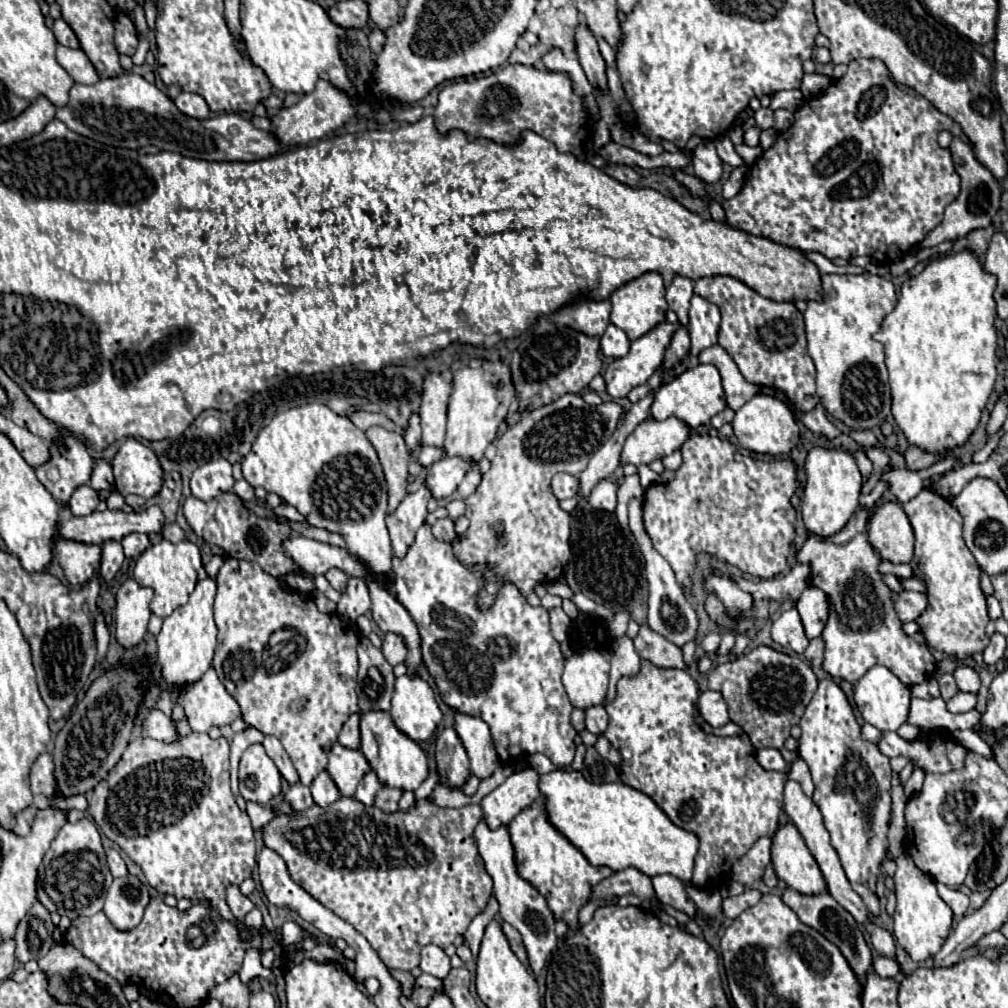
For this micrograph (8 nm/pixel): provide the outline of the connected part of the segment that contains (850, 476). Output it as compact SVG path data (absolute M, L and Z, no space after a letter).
M814 448L806 458L806 490L802 500L802 518L810 534L830 538L840 532L858 508L862 474L850 452L836 448Z

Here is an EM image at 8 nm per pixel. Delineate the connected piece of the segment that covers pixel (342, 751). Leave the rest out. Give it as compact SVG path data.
M334 744L328 756L326 772L330 774L342 796L354 796L354 788L358 786L358 780L362 780L362 776L370 772L370 764L360 750L350 750Z

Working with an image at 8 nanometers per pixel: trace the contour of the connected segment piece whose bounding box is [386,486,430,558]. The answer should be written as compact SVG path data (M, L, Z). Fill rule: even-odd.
M420 486L418 492L408 494L402 500L402 504L394 514L386 516L386 528L390 532L394 556L398 558L406 556L410 544L414 542L416 530L424 524L428 516L428 510L426 510L428 498L430 498L430 492L426 492L426 486Z

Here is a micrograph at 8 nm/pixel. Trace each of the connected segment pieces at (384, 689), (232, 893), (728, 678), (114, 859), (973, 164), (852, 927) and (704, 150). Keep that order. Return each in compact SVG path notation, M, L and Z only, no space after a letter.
M362 638L358 644L358 706L360 712L370 710L390 710L390 696L394 690L394 672L390 662L384 658L382 650L372 646L368 638Z
M230 886L226 890L226 902L236 920L244 920L244 916L254 908L254 902L248 896L244 896L238 886Z
M756 646L734 662L718 664L708 674L708 688L724 696L730 720L750 736L754 748L780 750L790 736L790 728L800 722L806 704L812 700L818 678L800 658L792 658L770 646Z
M106 850L106 856L108 856L108 866L110 866L110 872L112 876L126 876L128 874L128 868L124 864L124 860L120 858L120 854L116 850Z
M954 136L952 144L950 144L950 152L952 152L952 160L954 160L954 168L960 176L960 194L958 198L946 208L944 212L944 220L938 224L938 228L934 228L926 240L920 244L920 248L930 248L936 246L944 240L956 240L956 238L964 238L968 232L978 230L978 228L988 228L992 224L992 220L996 218L998 210L1000 210L1000 182L992 176L992 172L988 168L984 168L982 164L978 164L974 150L970 144L962 142L958 136Z
M786 888L780 898L782 898L782 902L784 902L786 906L790 906L790 908L796 912L796 916L798 916L806 926L818 930L822 936L826 936L832 944L838 946L838 950L840 950L842 956L846 958L848 966L850 966L852 972L856 974L858 984L864 986L864 984L866 984L866 974L868 974L868 970L870 970L870 966L872 966L872 950L870 950L868 942L864 940L864 934L862 934L858 922L852 918L852 914L850 914L848 910L844 910L828 892L818 894L818 896L804 896L804 894L798 894L798 892Z
M702 140L692 150L692 168L694 174L704 182L718 182L722 176L722 160L716 154L712 140Z

